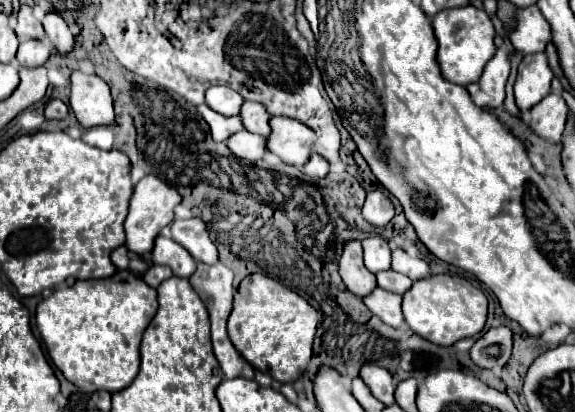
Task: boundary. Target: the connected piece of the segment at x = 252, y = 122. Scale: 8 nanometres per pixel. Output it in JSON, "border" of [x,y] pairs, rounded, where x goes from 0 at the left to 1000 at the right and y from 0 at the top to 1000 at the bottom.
{"border":[[[426,248],[419,257],[419,296],[423,296],[423,311],[430,320],[443,320],[450,330],[468,330],[468,277],[461,272],[461,262],[454,262],[454,252],[447,248]]]}

